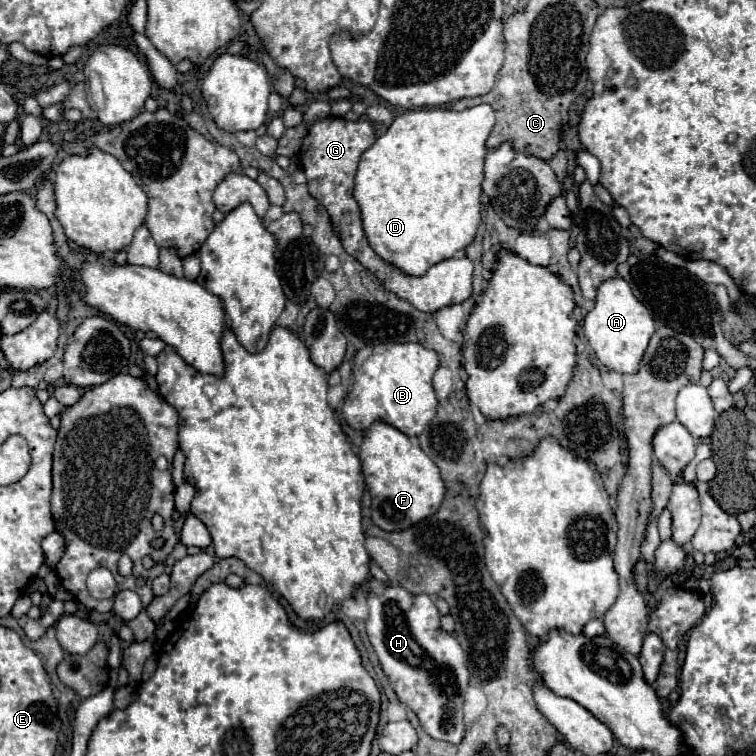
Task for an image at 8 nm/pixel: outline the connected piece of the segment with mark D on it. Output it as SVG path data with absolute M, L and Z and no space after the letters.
M478 104L462 112L452 112L446 108L408 110L396 116L386 134L382 134L362 154L354 198L362 212L366 238L382 260L398 266L406 274L422 276L430 266L466 250L480 224L484 158L488 154L486 140L494 128L494 122L494 110L490 104Z

